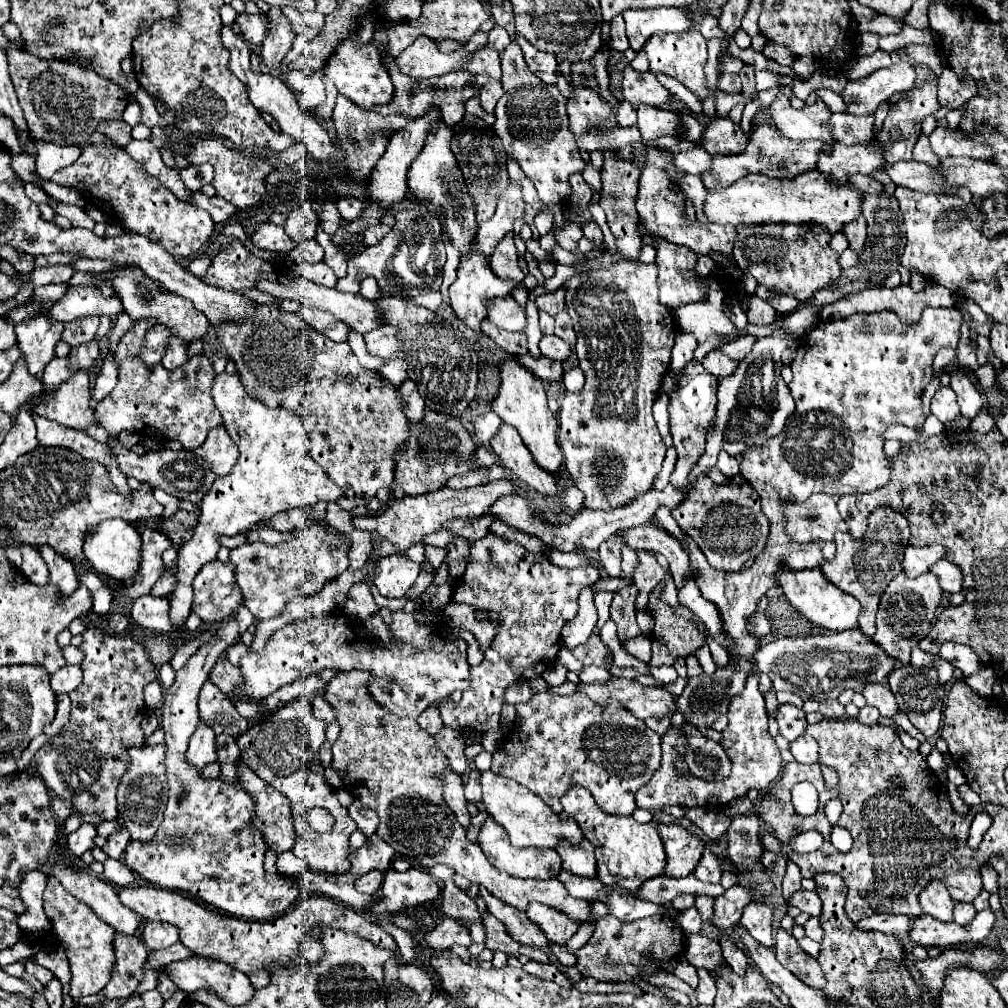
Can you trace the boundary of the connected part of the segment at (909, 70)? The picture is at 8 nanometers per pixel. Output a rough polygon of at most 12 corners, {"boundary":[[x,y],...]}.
{"boundary":[[901,61],[849,81],[847,111],[875,113],[893,93],[915,85],[913,65]]}

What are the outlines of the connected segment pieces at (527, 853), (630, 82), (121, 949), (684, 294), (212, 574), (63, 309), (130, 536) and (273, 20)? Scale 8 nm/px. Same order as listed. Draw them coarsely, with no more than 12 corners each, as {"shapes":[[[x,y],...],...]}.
{"shapes":[[[491,817],[479,841],[487,859],[521,879],[555,879],[555,849],[513,847]],[[623,71],[623,99],[661,107],[669,91],[653,73]],[[115,933],[107,999],[127,997],[143,979],[147,947]],[[657,239],[659,301],[677,309],[707,297],[697,281],[683,279],[697,255]],[[211,561],[193,581],[193,611],[211,623],[243,599],[233,563]],[[71,285],[47,311],[51,319],[85,315],[117,317],[119,299],[99,287]],[[121,519],[99,523],[83,553],[103,577],[133,585],[141,535]],[[269,7],[261,61],[275,69],[291,49],[293,23]]]}

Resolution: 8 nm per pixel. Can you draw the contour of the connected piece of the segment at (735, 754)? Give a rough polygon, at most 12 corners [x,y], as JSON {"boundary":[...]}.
{"boundary":[[759,677],[729,703],[731,775],[675,775],[687,739],[663,735],[661,767],[637,791],[651,815],[667,805],[719,807],[781,775]]}

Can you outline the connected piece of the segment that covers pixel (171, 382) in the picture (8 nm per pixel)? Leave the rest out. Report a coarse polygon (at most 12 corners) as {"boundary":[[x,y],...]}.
{"boundary":[[139,357],[97,403],[107,431],[205,441],[221,415],[213,363],[179,371]]}

